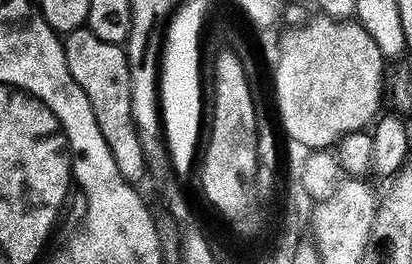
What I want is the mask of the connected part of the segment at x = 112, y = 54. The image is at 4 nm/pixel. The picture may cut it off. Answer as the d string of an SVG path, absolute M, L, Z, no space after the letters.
M85 26L67 32L61 43L69 74L73 82L81 86L85 98L89 98L89 106L93 106L97 126L105 138L105 146L109 146L109 154L113 154L117 170L121 170L121 178L125 178L129 184L138 185L139 179L147 172L147 163L141 154L141 142L137 142L137 130L133 126L133 114L129 110L131 83L124 49L113 42L97 38L97 34L93 34Z

